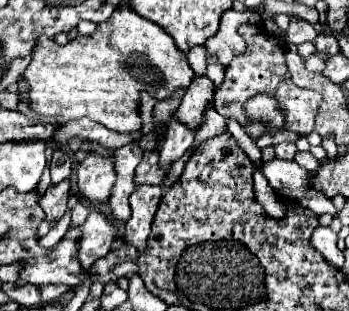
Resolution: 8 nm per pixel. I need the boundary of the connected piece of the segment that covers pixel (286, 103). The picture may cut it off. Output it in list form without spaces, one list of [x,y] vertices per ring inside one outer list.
[[[245,34],[245,40],[247,40],[247,50],[227,66],[225,80],[215,92],[217,112],[221,116],[235,118],[251,138],[259,138],[265,132],[265,128],[261,124],[247,122],[247,118],[243,114],[243,104],[247,98],[267,92],[267,94],[273,94],[279,100],[279,106],[285,110],[287,130],[297,132],[297,134],[313,132],[315,118],[317,118],[317,112],[321,106],[321,94],[317,90],[299,88],[293,84],[293,80],[289,78],[289,70],[285,66],[285,50],[281,50],[281,42],[277,38],[267,36],[267,34]]]

